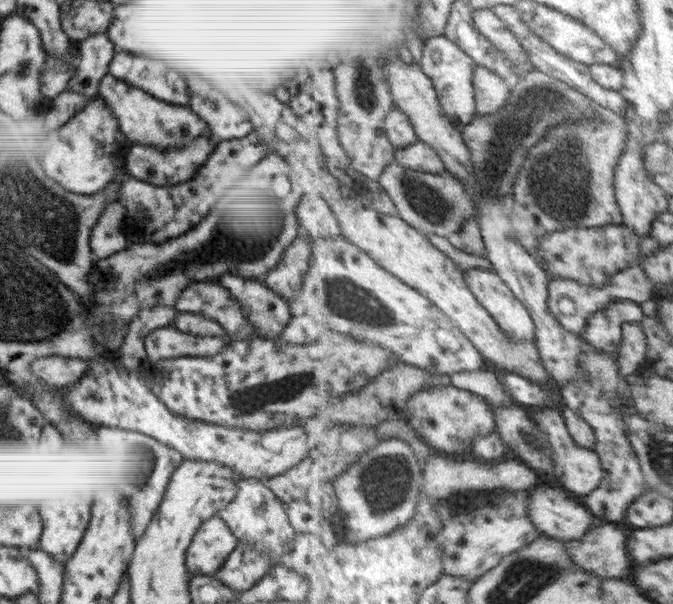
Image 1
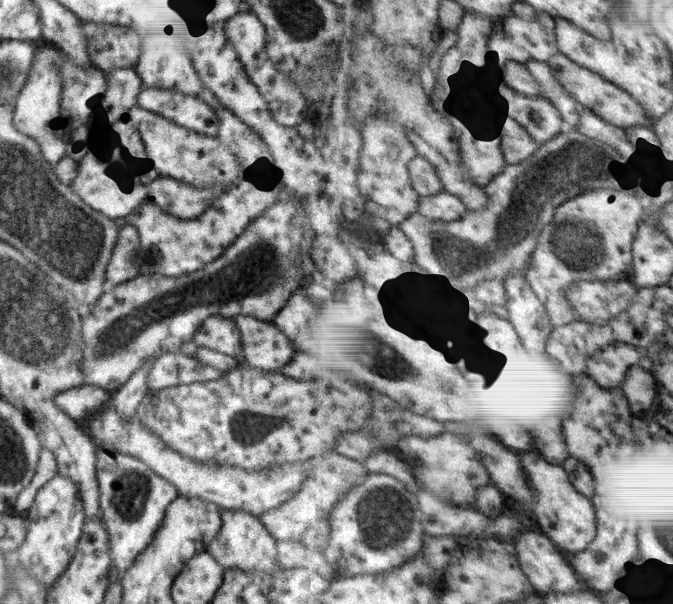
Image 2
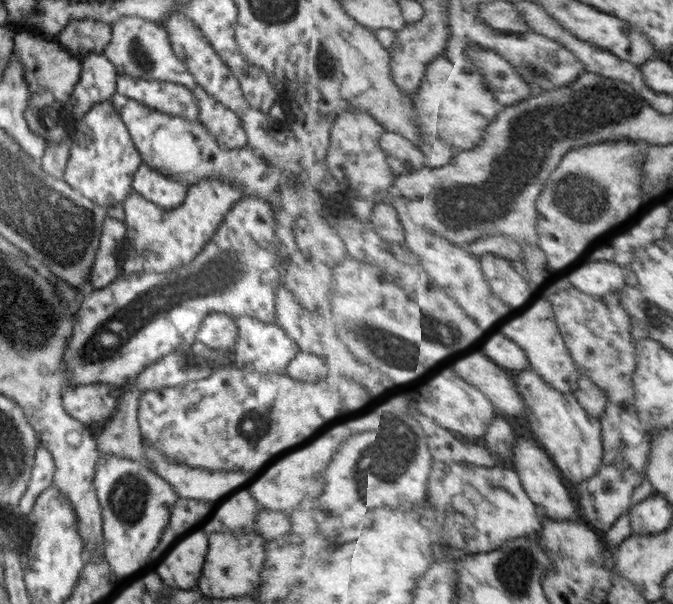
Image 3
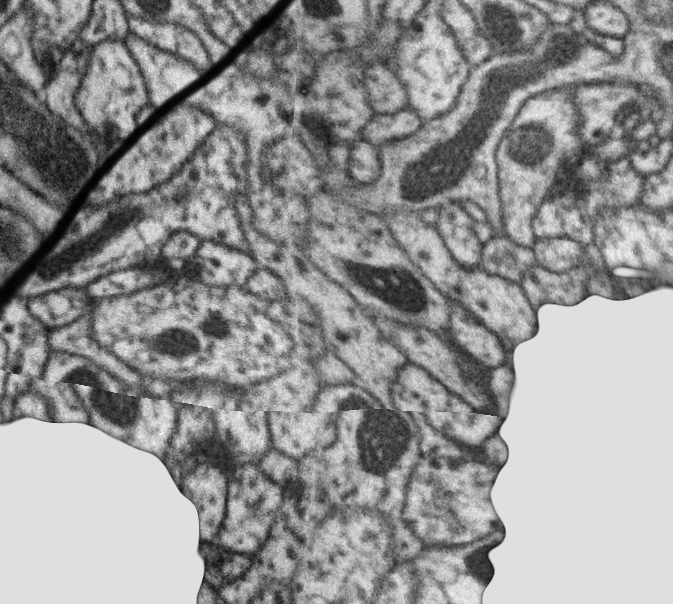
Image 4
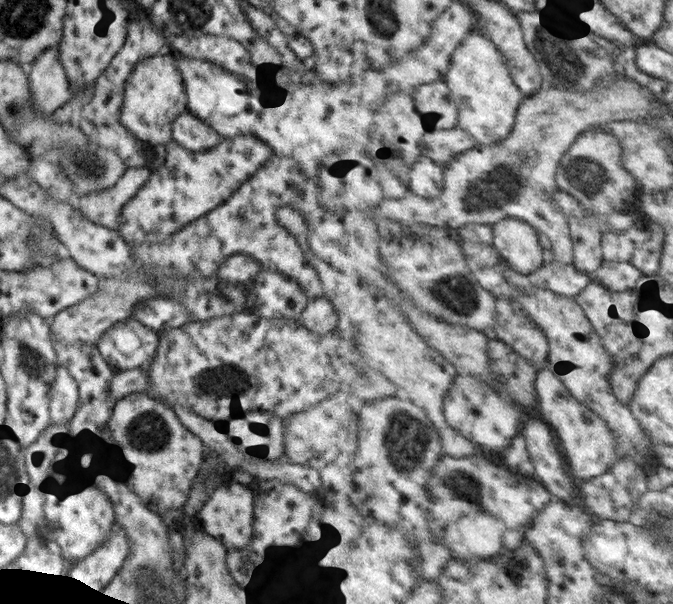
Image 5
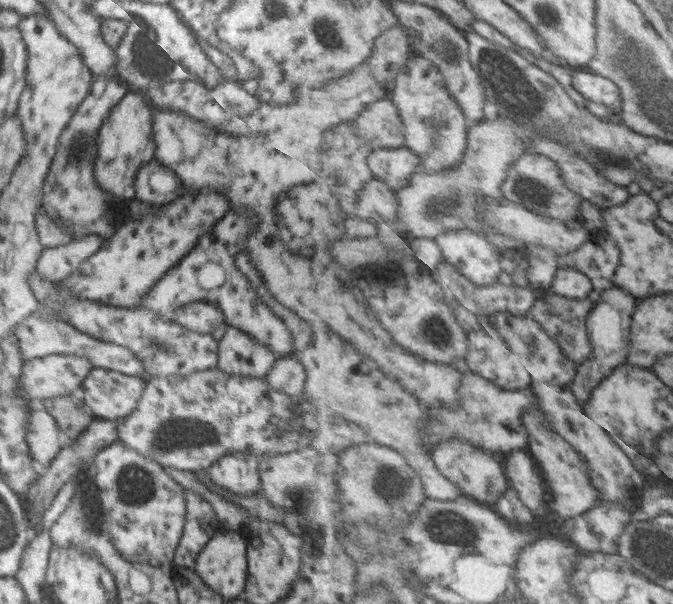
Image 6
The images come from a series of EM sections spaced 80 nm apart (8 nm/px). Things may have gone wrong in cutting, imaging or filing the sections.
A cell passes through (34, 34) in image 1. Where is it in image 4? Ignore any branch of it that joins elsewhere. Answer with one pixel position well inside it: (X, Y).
(12, 42)

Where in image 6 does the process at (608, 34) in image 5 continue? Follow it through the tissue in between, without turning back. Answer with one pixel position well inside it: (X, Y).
(491, 8)

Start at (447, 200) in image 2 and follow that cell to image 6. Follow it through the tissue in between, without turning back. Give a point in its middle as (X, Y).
(396, 167)

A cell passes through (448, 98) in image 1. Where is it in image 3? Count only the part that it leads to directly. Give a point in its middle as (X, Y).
(462, 105)

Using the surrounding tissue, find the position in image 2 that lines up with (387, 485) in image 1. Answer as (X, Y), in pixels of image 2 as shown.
(387, 517)

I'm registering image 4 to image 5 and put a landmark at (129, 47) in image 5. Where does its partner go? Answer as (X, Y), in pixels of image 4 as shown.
(94, 30)

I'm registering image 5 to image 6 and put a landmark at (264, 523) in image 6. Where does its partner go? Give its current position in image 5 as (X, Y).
(279, 476)

